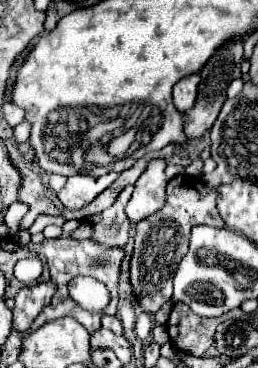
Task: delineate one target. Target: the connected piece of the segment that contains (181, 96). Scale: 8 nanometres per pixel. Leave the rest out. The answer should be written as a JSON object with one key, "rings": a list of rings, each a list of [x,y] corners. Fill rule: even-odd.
{"rings":[[[193,73],[193,75],[185,77],[185,79],[181,79],[181,81],[173,87],[173,103],[175,103],[175,107],[177,107],[179,111],[185,111],[185,109],[191,109],[191,107],[193,107],[199,81],[201,81],[199,73]]]}

